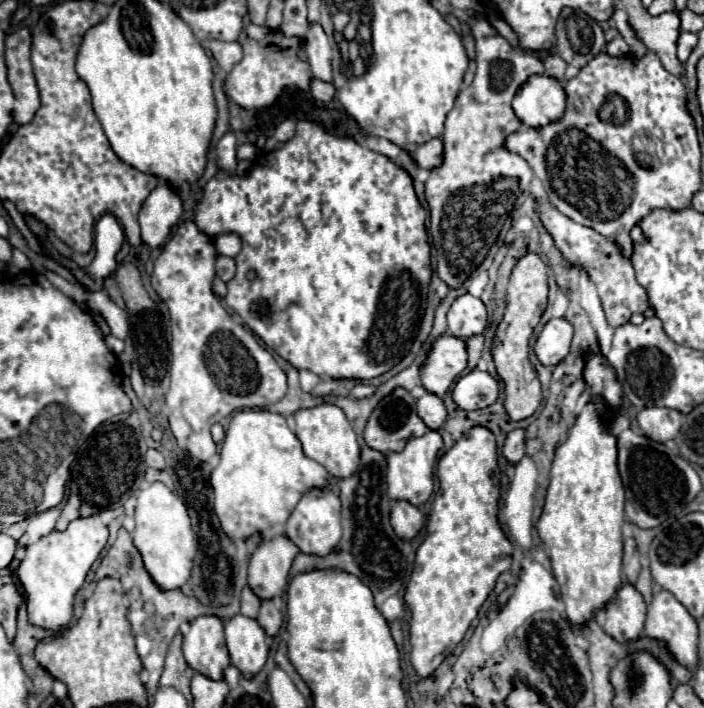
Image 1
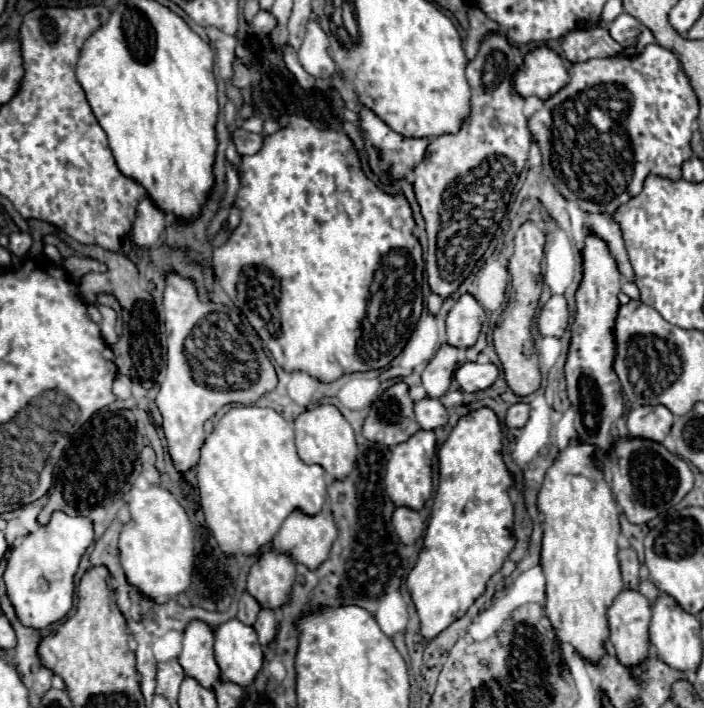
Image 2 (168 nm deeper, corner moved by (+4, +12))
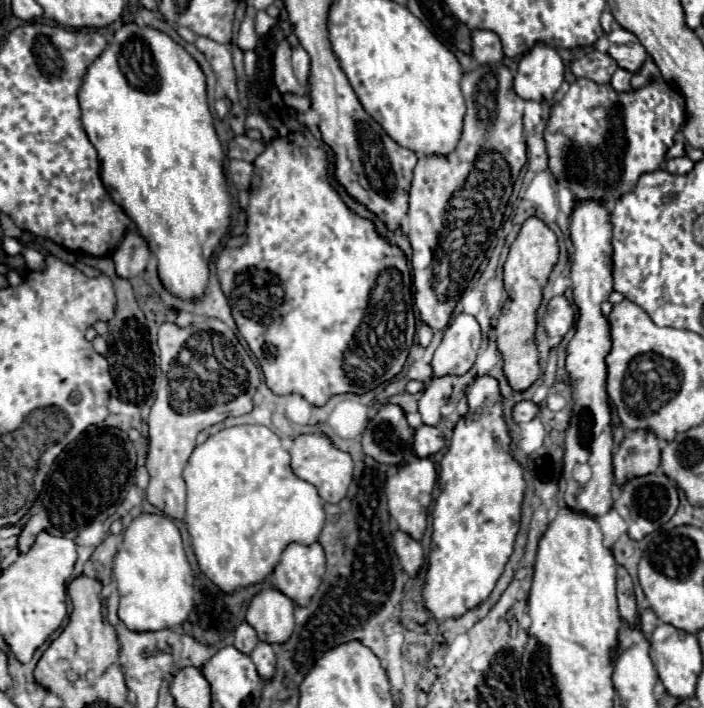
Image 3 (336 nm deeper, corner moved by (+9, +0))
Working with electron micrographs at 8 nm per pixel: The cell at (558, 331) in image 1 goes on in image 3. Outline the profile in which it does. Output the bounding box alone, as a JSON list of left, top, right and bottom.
[543,296,573,338]

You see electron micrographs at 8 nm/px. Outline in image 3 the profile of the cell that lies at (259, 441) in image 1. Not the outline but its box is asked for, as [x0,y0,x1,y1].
[183,424,325,592]

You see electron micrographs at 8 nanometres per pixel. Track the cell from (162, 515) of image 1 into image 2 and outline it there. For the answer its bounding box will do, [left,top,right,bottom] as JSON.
[120,486,194,604]

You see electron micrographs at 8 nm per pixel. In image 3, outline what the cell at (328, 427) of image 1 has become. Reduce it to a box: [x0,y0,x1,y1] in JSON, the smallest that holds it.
[289,432,353,504]

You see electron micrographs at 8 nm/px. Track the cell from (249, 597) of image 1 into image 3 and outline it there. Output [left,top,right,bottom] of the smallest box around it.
[235,622,257,654]

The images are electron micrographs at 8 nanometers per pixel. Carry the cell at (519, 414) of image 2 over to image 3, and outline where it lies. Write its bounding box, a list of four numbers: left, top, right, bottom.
[513,402,539,424]

